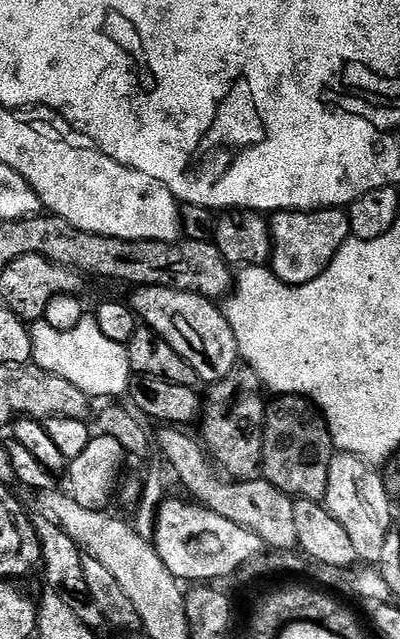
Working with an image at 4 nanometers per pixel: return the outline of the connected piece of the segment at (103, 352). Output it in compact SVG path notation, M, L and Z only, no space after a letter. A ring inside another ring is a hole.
M86 315L79 327L71 331L55 331L55 327L51 327L44 319L34 321L31 325L31 341L32 364L67 379L67 383L75 383L75 387L82 389L90 399L121 399L128 394L131 380L129 350L103 336L103 331L99 331L96 316Z

